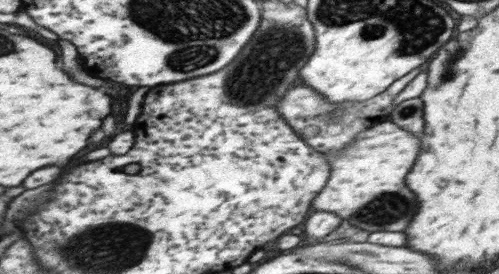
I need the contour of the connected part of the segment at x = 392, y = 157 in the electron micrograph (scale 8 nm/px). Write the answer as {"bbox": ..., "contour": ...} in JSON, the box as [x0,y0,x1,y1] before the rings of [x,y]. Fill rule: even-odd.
{"bbox":[311,119,419,233],"contour":[[[387,119],[365,130],[342,153],[325,153],[328,162],[332,165],[332,174],[324,191],[311,203],[311,214],[316,211],[329,211],[339,215],[351,225],[365,229],[371,233],[379,231],[403,232],[413,221],[417,211],[417,199],[415,193],[407,187],[407,175],[415,167],[415,157],[419,153],[419,139],[415,133],[405,131],[399,124]]]}

